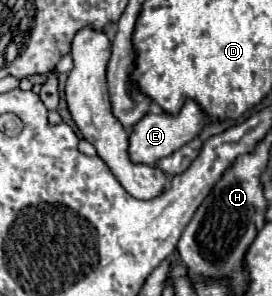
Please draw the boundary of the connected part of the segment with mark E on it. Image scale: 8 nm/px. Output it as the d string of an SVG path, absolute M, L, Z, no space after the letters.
M186 100L186 104L182 106L182 110L178 114L154 114L148 112L132 130L130 134L130 158L134 162L142 162L142 164L156 164L160 158L166 158L170 154L174 154L178 148L182 148L184 144L188 144L190 140L194 140L206 122L206 114L204 110L194 102L194 100Z

